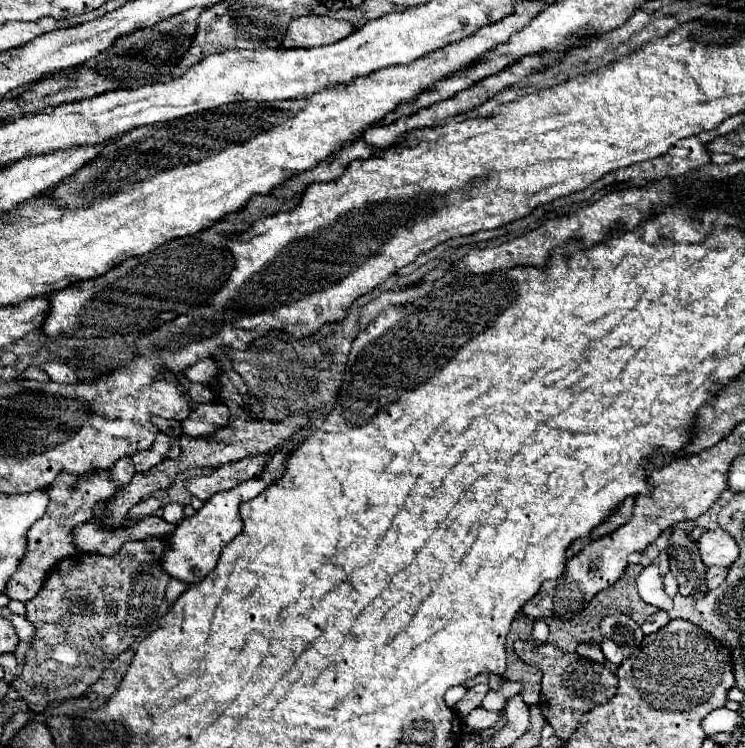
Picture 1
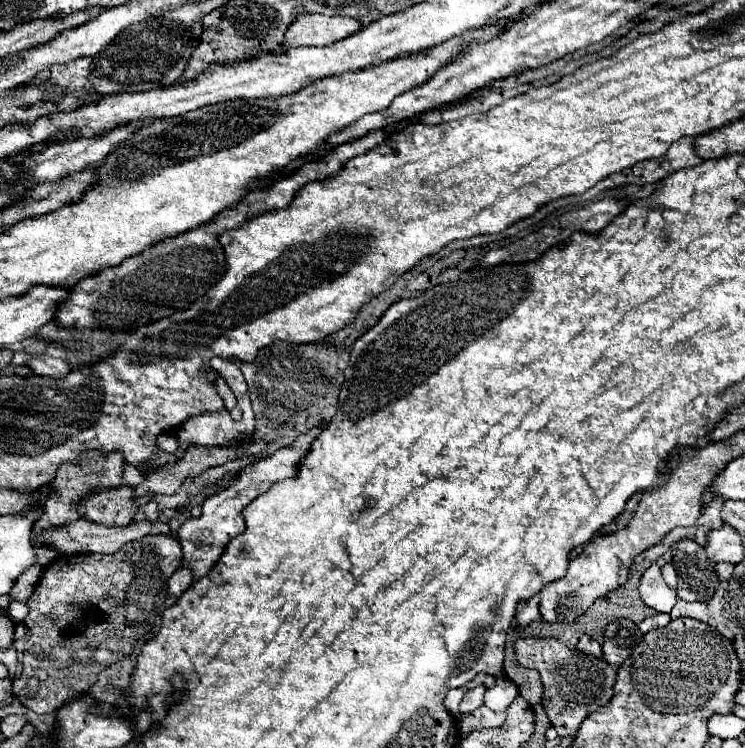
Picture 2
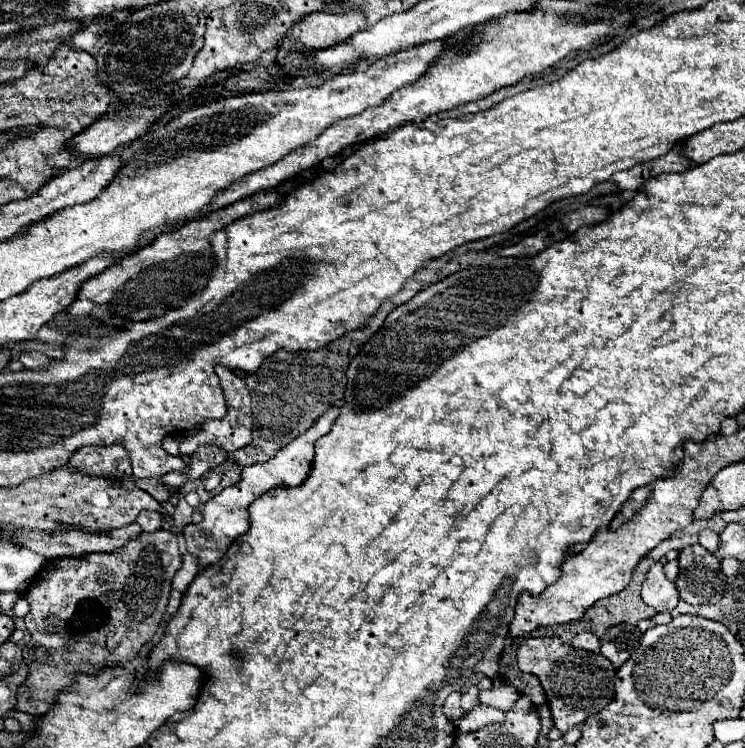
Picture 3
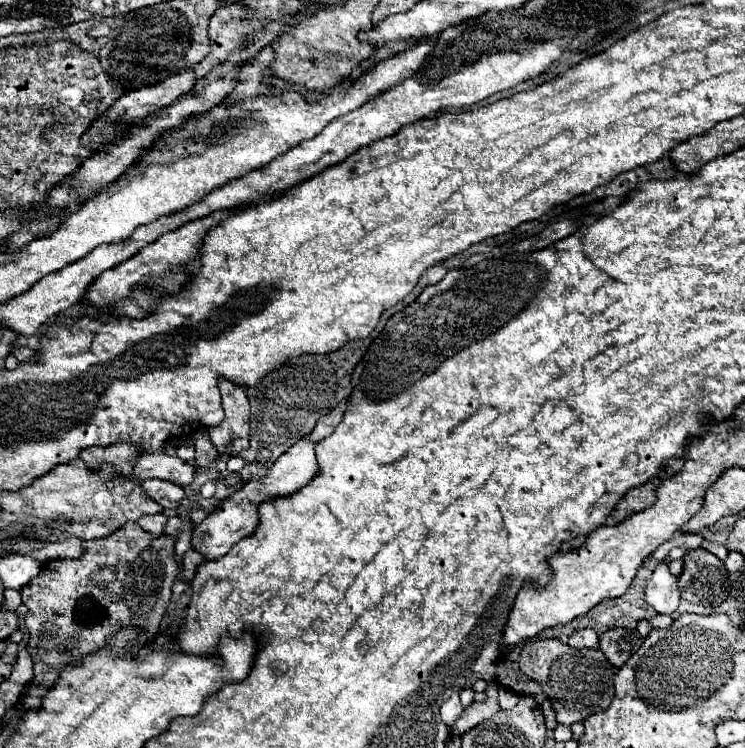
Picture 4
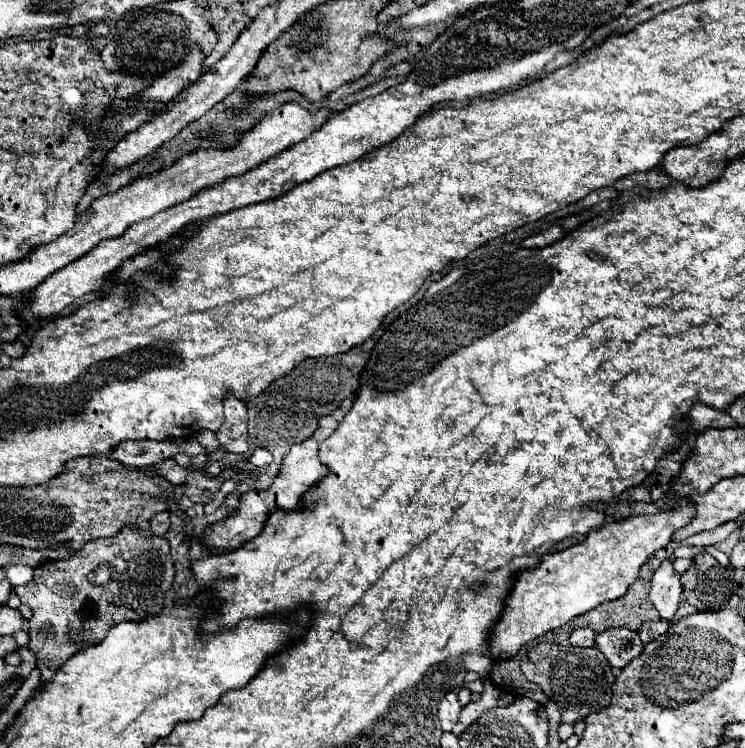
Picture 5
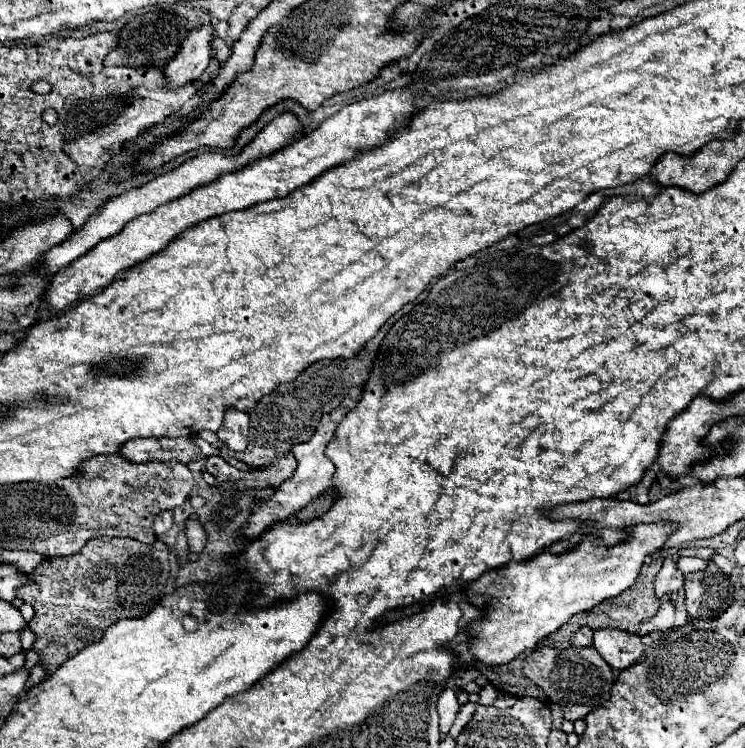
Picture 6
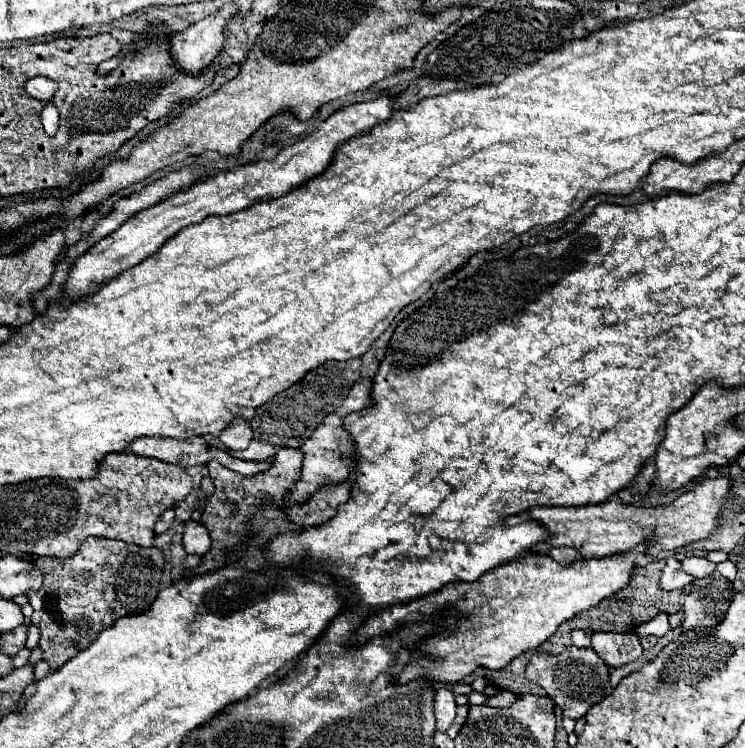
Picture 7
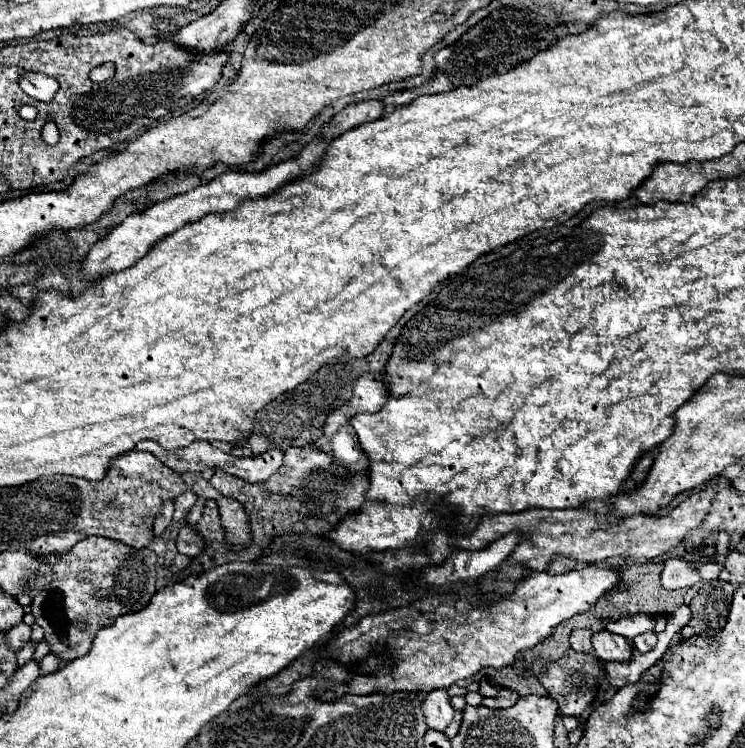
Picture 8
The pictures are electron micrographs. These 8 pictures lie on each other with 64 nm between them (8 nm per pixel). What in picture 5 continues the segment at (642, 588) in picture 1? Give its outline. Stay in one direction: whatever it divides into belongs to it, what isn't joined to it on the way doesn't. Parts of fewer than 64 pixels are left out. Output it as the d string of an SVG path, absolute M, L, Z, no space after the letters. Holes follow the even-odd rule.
M664 560L660 568L654 572L654 578L650 584L650 602L656 606L660 620L666 620L666 622L674 620L680 594L682 594L680 574L674 570L672 560Z

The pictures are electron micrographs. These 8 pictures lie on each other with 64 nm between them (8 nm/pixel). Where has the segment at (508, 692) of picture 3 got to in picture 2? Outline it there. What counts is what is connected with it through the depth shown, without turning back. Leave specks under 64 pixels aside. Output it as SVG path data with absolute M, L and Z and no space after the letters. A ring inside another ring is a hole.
M500 676L497 678L495 686L486 690L484 705L495 712L504 712L518 694L519 690L512 684L512 681L505 676Z

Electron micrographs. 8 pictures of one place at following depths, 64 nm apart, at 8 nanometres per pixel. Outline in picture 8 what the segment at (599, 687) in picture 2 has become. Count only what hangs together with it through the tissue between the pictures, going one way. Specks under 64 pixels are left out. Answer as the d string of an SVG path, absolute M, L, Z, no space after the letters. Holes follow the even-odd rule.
M568 650L568 654L564 658L560 658L558 662L552 662L552 664L534 662L530 672L536 674L540 678L540 682L544 682L544 688L560 704L560 712L564 716L582 716L582 712L594 702L594 696L598 692L598 680L602 676L600 662L596 660L596 656L592 652L580 654L574 650Z

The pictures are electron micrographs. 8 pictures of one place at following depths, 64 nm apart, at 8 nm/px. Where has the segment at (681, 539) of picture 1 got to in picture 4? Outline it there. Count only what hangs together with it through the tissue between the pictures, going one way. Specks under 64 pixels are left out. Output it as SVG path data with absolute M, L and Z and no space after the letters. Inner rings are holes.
M704 548L690 550L684 556L684 570L680 574L682 598L697 605L719 605L728 598L728 570L722 560Z

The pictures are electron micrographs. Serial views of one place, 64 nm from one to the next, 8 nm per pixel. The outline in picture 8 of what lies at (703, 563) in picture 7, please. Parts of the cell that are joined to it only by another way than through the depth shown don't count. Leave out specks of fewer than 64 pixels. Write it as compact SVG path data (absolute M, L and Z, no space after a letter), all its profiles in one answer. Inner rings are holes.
M706 564L706 566L700 566L698 570L700 570L700 576L704 578L704 580L714 580L714 578L718 578L718 574L722 572L722 564Z

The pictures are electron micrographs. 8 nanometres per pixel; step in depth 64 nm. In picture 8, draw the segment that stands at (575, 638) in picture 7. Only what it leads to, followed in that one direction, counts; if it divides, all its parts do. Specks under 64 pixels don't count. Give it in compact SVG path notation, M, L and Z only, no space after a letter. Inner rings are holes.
M572 630L572 634L570 634L570 648L576 650L576 652L592 652L590 636L592 636L590 630Z

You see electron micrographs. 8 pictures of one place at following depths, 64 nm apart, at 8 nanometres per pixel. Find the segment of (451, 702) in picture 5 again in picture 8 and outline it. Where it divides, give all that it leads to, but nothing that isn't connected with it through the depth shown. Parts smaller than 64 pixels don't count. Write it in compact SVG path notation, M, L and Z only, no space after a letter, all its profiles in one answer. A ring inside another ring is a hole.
M446 690L428 692L422 700L422 712L428 728L442 732L452 722L452 714L454 714L454 708L450 706L450 696L446 694Z

